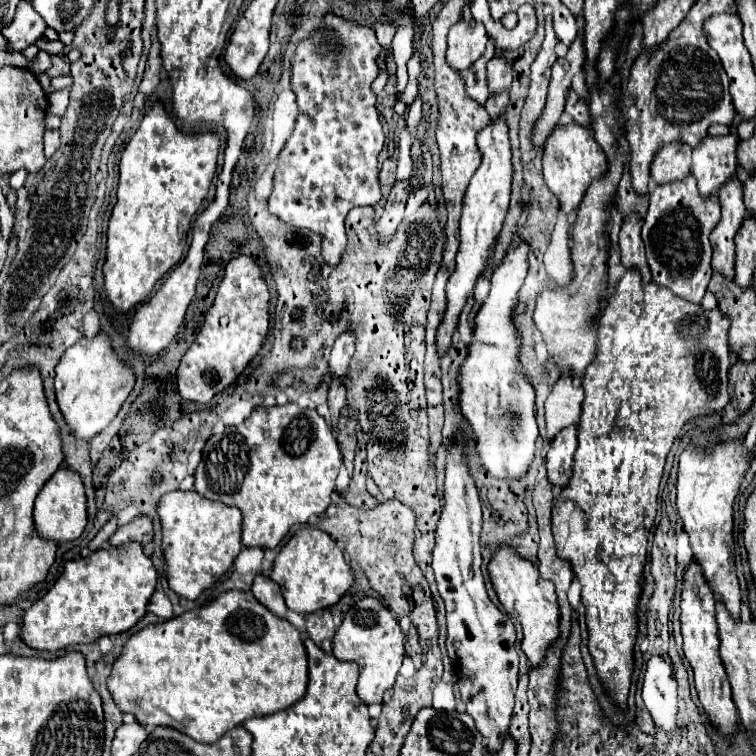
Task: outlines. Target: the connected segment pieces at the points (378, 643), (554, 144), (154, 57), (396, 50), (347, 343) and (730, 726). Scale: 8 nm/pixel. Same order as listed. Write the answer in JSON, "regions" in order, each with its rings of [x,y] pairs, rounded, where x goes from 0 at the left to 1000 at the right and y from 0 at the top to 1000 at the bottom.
{"regions":[[[[484,788],[458,810],[455,823],[439,847],[442,868],[447,873],[471,876],[476,881],[476,897],[471,913],[484,934],[503,931],[508,915],[521,907],[521,899],[534,873],[534,852],[537,841],[529,836],[524,815],[500,791]]],[[[757,159],[749,164],[738,164],[725,180],[717,196],[717,220],[722,246],[738,259],[746,280],[757,283],[757,278],[762,278],[767,265],[772,262],[772,254],[780,241],[786,235],[799,233],[799,228],[804,225],[804,212],[794,190],[786,185],[783,175],[778,169],[767,169],[767,164]]],[[[206,40],[201,42],[201,61],[198,61],[198,71],[196,71],[196,85],[193,85],[193,95],[185,111],[185,124],[198,127],[204,124],[209,108],[212,108],[212,93],[214,93],[214,74],[212,74],[212,53],[206,50]]],[[[540,17],[534,21],[513,19],[513,24],[526,29],[528,33],[519,53],[519,73],[525,90],[525,128],[528,128],[540,110],[538,82],[546,70],[548,40],[545,22]]],[[[452,442],[437,468],[437,489],[444,497],[452,497],[460,492],[463,474],[468,471],[468,442]]],[[[913,741],[913,746],[905,754],[899,820],[902,820],[902,841],[905,841],[905,865],[918,886],[918,905],[923,913],[923,923],[934,944],[939,947],[942,958],[952,966],[952,971],[966,974],[974,968],[976,944],[968,929],[968,913],[960,897],[960,886],[950,865],[952,847],[950,847],[950,825],[944,817],[944,786],[937,778],[937,767],[931,767],[931,757],[926,757],[926,746],[921,746],[921,741]]]]}

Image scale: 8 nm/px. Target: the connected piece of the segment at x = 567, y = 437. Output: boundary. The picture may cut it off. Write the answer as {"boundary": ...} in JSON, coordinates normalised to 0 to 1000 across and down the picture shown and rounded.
{"boundary":[[[762,563],[746,566],[728,587],[728,595],[722,601],[725,638],[733,640],[738,648],[749,646],[751,635],[757,632],[757,603],[762,598],[762,590]]]}

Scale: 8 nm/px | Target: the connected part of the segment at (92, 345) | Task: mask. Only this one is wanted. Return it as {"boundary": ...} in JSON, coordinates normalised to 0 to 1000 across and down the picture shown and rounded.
{"boundary":[[[132,439],[122,447],[106,447],[85,466],[74,484],[71,503],[77,537],[98,577],[108,582],[122,582],[153,553],[161,532],[169,526],[177,511],[180,497],[175,484],[161,479],[151,466],[148,450],[138,439]]]}

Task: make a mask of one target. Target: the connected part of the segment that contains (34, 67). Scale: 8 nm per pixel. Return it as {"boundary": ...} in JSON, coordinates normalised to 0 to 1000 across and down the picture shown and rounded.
{"boundary":[[[52,67],[48,81],[42,83],[37,90],[46,98],[52,99],[56,95],[62,95],[67,89],[67,78],[63,70],[60,67]]]}

